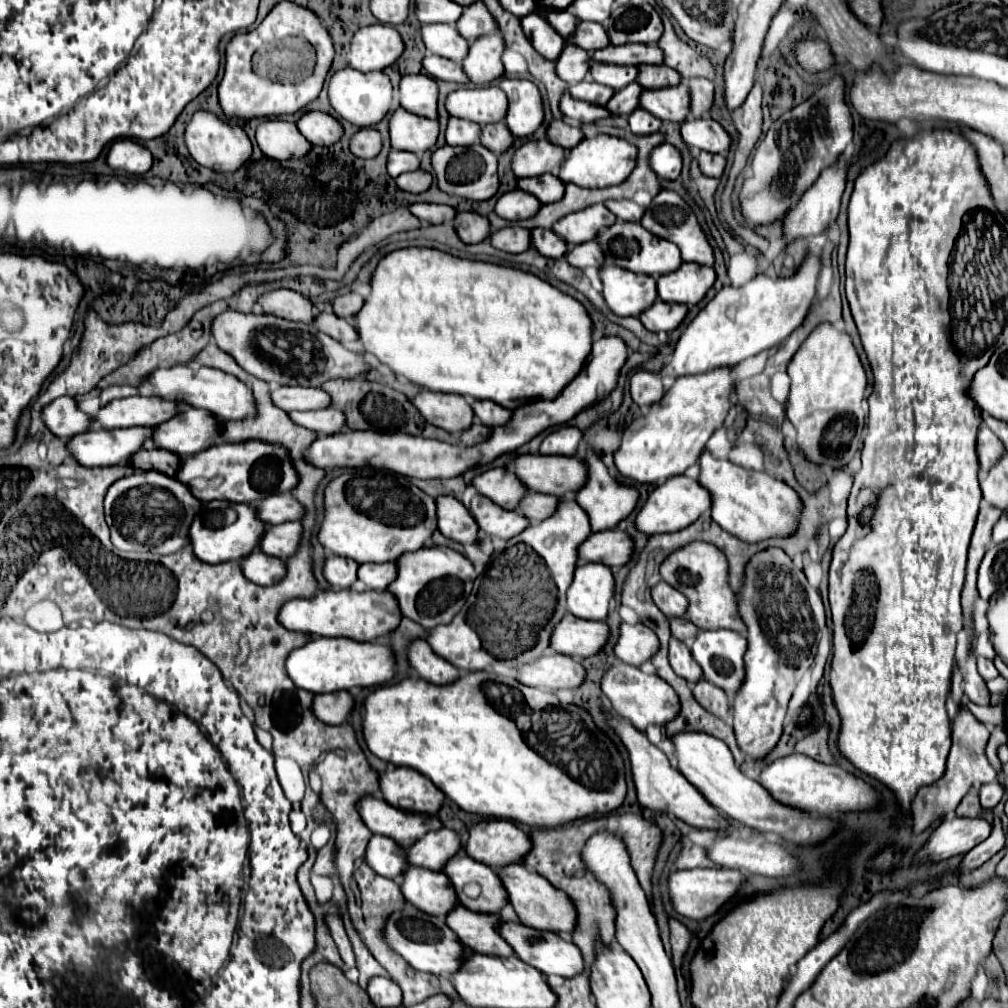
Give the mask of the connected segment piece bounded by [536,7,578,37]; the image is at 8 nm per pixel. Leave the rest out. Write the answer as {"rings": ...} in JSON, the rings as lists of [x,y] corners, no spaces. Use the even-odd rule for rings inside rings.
{"rings":[[[540,7],[536,9],[538,15],[542,15],[552,27],[556,33],[560,33],[562,37],[568,37],[574,29],[576,29],[576,17],[568,11],[556,11],[556,9],[546,9],[546,7]]]}

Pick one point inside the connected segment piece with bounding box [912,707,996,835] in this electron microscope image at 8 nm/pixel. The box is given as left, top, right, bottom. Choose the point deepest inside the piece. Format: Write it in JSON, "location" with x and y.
{"location":[967,765]}

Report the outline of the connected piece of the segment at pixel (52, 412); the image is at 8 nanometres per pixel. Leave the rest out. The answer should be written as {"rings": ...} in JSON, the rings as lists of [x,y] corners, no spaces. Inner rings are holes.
{"rings":[[[60,397],[44,407],[46,427],[60,439],[70,439],[76,433],[90,429],[92,417],[82,413],[72,397]]]}

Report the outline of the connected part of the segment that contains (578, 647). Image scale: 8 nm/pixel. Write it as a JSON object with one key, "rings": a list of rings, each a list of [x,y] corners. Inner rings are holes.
{"rings":[[[568,613],[558,625],[554,625],[550,649],[568,657],[586,659],[598,653],[606,639],[608,625],[604,621],[586,621]]]}

